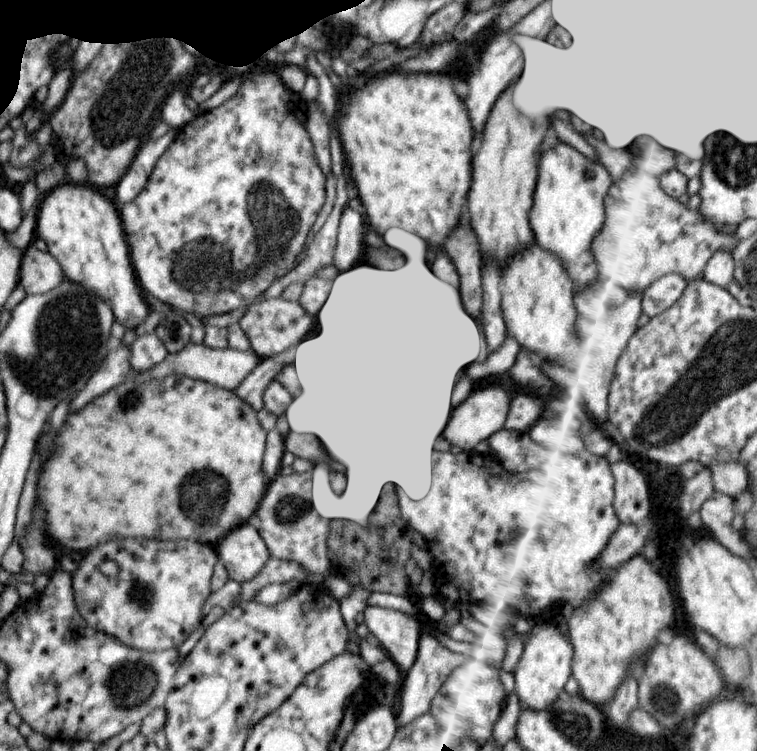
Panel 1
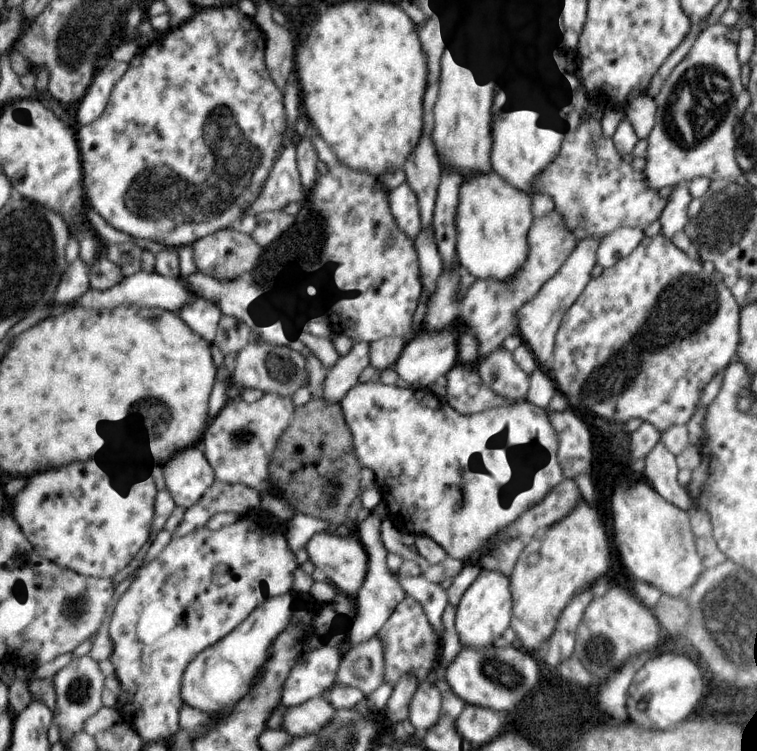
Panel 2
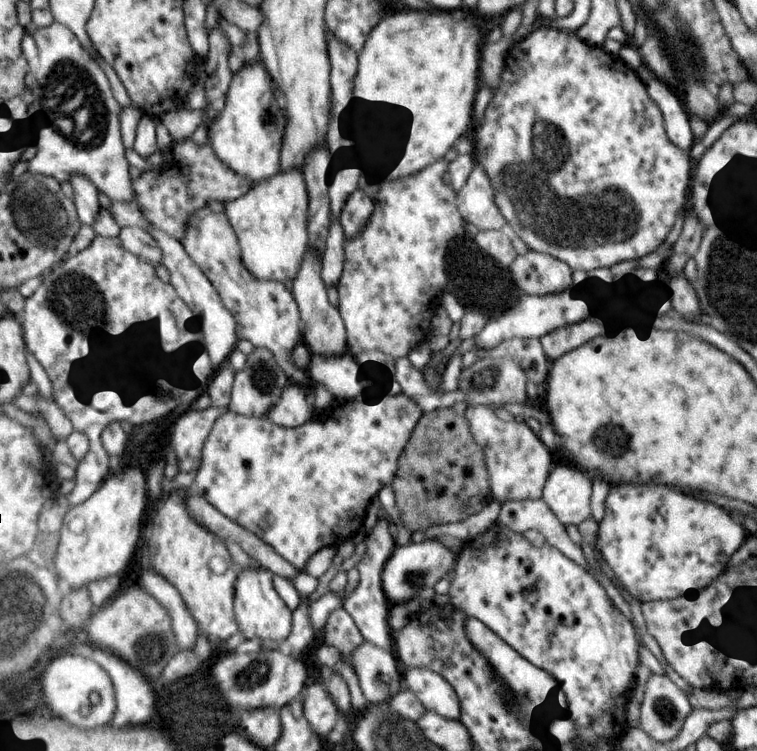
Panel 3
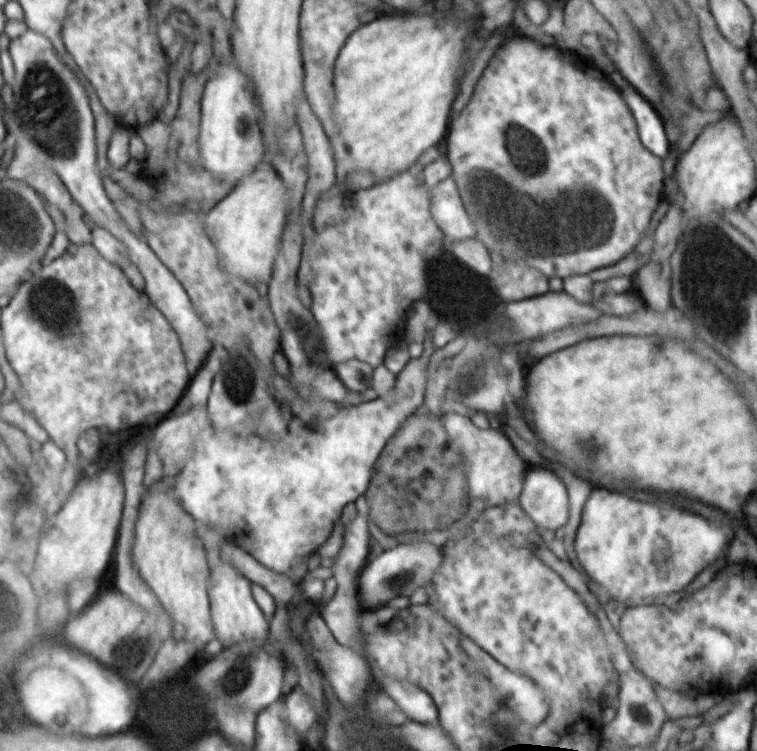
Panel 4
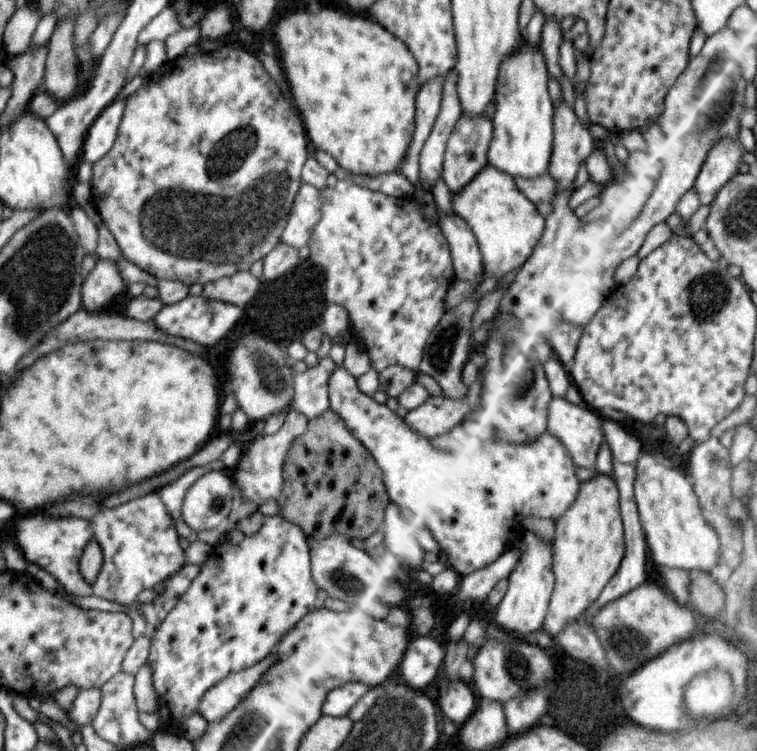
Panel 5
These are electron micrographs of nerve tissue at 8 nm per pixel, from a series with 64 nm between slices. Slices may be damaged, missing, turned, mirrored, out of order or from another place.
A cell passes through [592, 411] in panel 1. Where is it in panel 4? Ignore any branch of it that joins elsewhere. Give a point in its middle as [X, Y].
[50, 117]

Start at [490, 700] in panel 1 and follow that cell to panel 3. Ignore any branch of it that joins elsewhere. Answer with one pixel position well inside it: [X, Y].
[339, 631]

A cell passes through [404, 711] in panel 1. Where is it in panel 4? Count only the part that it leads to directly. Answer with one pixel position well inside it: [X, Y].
[340, 616]

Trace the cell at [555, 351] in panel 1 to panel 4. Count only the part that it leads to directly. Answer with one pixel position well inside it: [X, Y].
[245, 229]

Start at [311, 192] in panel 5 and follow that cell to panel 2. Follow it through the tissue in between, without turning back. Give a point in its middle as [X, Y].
[284, 186]

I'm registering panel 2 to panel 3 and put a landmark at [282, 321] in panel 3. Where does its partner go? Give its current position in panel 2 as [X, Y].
[479, 312]

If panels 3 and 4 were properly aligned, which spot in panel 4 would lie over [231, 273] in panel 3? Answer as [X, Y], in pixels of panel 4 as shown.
[206, 281]

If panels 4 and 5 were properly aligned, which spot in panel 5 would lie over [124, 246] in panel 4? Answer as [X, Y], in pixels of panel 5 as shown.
[635, 241]

